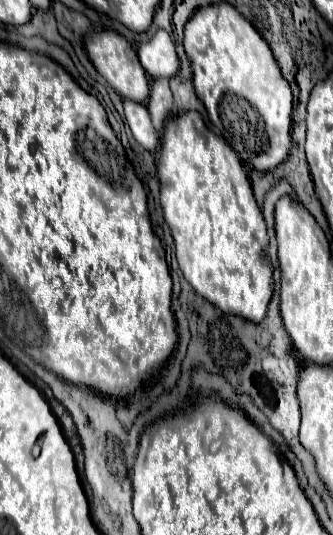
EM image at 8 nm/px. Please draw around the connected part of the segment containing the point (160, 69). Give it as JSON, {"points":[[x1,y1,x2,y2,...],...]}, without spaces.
{"points":[[160,29,150,41,146,41,138,47,138,57,140,57,144,71,152,79,174,77,180,67,174,43,164,29]]}

